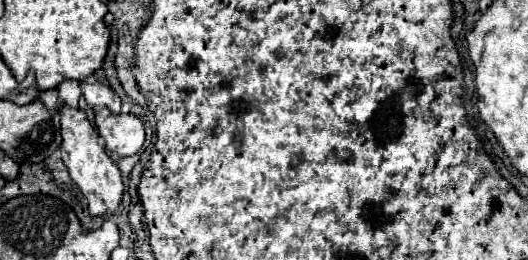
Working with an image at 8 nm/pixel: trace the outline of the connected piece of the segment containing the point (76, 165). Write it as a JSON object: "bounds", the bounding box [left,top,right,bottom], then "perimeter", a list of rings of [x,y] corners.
{"bounds":[58,106,124,214],"perimeter":[[[62,106],[62,108],[58,108],[58,112],[60,112],[60,128],[62,128],[62,146],[60,146],[62,162],[66,164],[72,180],[78,184],[78,188],[86,196],[88,206],[90,206],[90,214],[106,214],[110,210],[116,210],[122,200],[124,184],[122,184],[122,176],[120,176],[118,166],[106,154],[102,138],[90,126],[86,112],[82,112],[80,108]]]}

